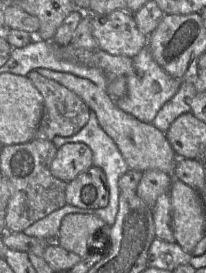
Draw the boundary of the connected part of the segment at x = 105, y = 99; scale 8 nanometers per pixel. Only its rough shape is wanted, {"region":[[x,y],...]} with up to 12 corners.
{"region":[[47,68],[115,142],[129,169],[173,174],[164,132],[122,111],[88,79]]}

